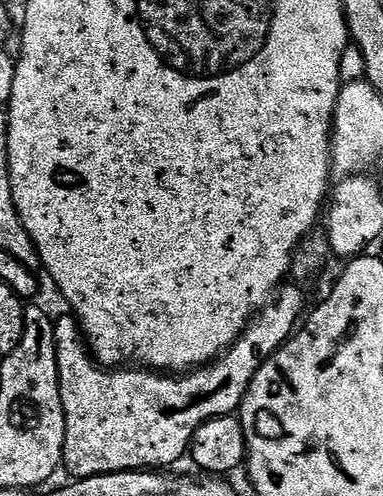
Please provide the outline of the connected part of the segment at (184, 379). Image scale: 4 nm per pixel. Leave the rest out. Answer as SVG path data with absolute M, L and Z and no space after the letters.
M289 284L279 287L266 307L257 312L250 325L242 331L238 341L217 360L185 374L163 374L153 370L139 370L134 366L126 366L121 370L99 366L84 343L77 319L70 314L62 317L59 315L54 322L54 333L60 398L66 419L62 451L65 471L70 471L71 477L83 480L96 474L127 472L133 468L166 470L174 466L170 464L176 463L181 456L185 457L190 450L192 434L196 434L199 426L212 418L235 415L241 409L242 399L246 397L248 386L260 366L264 366L264 362L268 362L268 358L272 358L272 354L285 346L287 340L294 335L304 311L302 312L301 290L296 285Z

